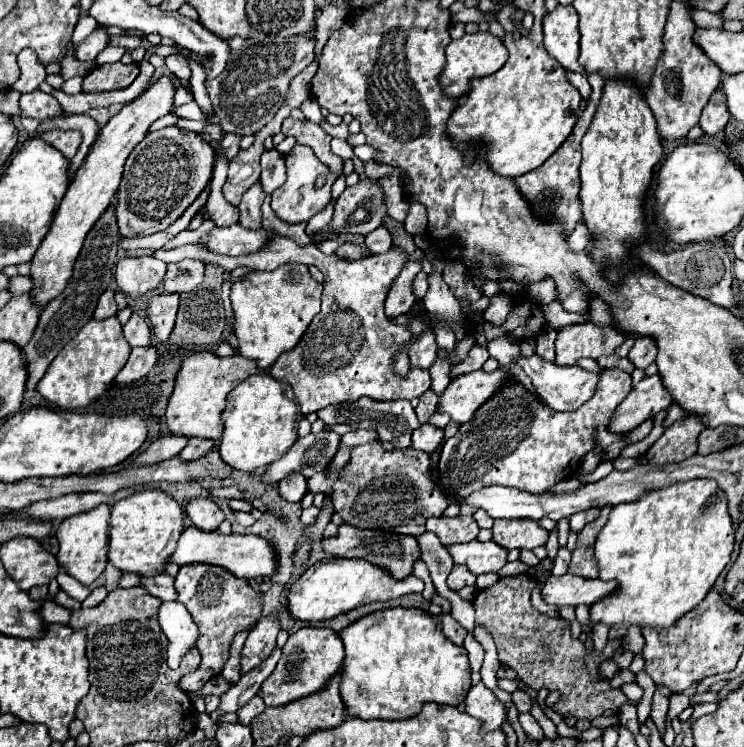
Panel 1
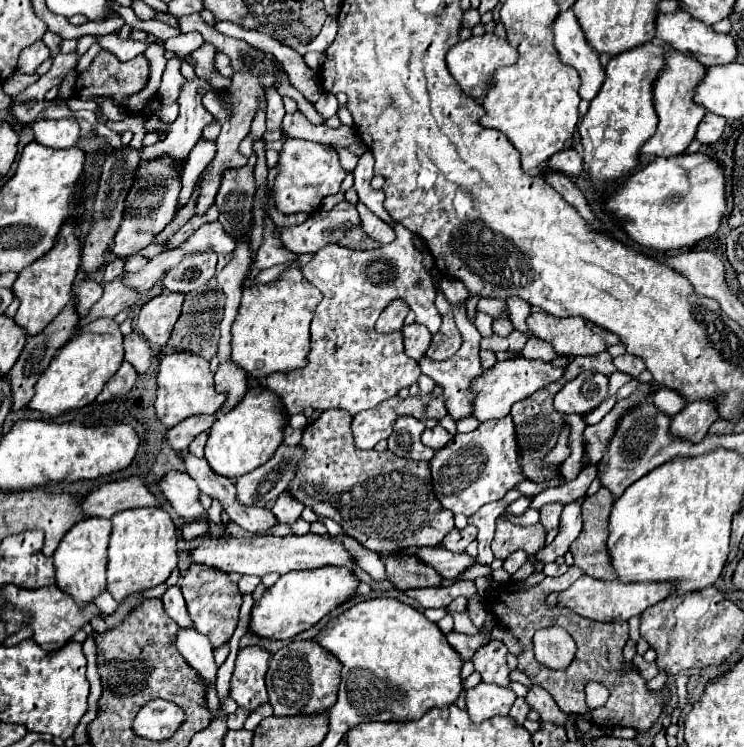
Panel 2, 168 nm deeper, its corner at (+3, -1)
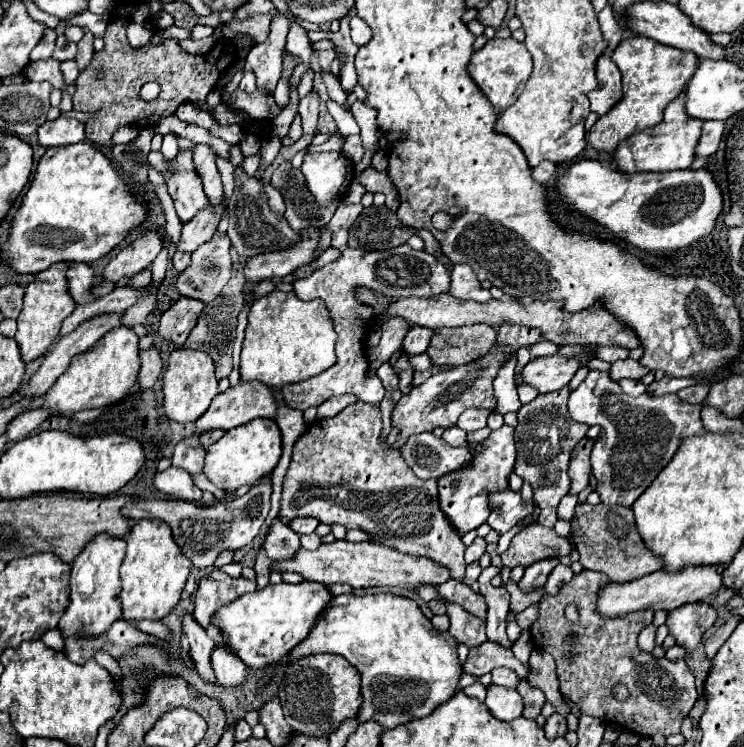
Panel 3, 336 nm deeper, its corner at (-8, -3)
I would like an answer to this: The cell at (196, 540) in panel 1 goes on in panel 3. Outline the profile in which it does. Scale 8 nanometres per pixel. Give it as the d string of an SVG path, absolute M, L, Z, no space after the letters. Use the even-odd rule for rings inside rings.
M334 541L330 545L320 545L316 551L300 549L294 559L284 563L274 563L272 571L296 571L308 581L318 581L324 585L348 583L354 589L382 587L382 585L416 589L422 583L436 587L450 579L446 567L440 567L438 563L428 561L426 557L412 557L380 543L348 543L348 541Z

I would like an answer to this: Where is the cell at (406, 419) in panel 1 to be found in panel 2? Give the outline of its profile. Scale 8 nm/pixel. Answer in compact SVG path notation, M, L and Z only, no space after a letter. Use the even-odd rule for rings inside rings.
M397 417L393 425L393 433L389 435L389 451L393 451L397 457L431 461L435 451L421 443L419 437L423 429L425 429L425 421L417 421L415 417Z

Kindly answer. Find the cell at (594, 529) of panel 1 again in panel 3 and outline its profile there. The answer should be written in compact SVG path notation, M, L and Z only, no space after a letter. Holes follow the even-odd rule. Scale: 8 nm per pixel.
M580 503L572 519L570 539L580 553L582 567L588 571L600 571L614 583L628 583L664 567L664 561L656 559L656 555L652 555L652 551L648 551L646 543L640 539L632 509L620 505Z

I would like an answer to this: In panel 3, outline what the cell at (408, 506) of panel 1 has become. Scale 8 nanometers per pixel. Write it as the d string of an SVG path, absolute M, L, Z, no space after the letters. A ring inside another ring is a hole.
M354 403L330 419L316 419L308 425L306 433L294 443L292 463L286 471L282 483L282 503L280 519L292 521L296 517L314 517L320 523L338 523L346 529L362 529L372 535L376 543L392 547L400 553L412 557L428 557L434 563L448 567L450 579L462 581L466 573L464 563L464 545L456 529L448 523L438 503L438 483L418 479L408 463L404 461L400 449L388 447L380 441L382 413L378 405L372 403Z

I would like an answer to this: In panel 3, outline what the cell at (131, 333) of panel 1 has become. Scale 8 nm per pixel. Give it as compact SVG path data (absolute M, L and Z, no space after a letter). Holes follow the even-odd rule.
M152 347L148 351L142 351L140 353L140 359L142 359L142 367L140 367L140 377L138 377L138 385L142 389L150 389L154 387L154 383L158 381L160 373L162 373L162 359L160 359L160 353Z

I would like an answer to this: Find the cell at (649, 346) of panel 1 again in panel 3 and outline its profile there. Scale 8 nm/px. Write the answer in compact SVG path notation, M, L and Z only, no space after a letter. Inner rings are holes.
M624 359L624 361L616 361L612 363L610 367L610 377L614 381L620 381L620 379L640 379L648 373L648 369L644 365L640 365L638 361L634 359Z

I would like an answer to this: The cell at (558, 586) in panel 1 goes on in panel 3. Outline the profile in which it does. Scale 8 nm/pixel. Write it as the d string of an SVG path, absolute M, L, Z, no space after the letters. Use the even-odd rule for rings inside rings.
M728 565L720 567L684 567L684 571L656 571L650 575L644 575L630 583L610 583L600 591L598 597L598 611L606 617L618 617L632 611L644 611L644 609L666 609L672 611L676 607L682 607L686 603L702 601L704 597L712 595L722 587L722 573Z

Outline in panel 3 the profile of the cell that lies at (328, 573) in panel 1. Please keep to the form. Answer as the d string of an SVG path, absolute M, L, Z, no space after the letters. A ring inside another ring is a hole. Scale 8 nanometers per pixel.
M310 581L300 585L266 585L264 589L256 589L254 593L242 595L240 599L224 605L216 615L212 615L212 625L218 627L224 637L222 647L236 653L250 669L264 669L278 663L292 651L292 647L306 639L316 615L324 611L330 597L332 595L326 585Z

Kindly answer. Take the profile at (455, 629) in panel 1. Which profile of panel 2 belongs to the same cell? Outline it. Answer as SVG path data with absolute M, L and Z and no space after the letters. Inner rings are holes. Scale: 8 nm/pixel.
M455 629L451 633L447 633L447 641L461 655L463 661L471 659L475 649L485 643L485 639L481 635L463 635L463 633L457 633Z

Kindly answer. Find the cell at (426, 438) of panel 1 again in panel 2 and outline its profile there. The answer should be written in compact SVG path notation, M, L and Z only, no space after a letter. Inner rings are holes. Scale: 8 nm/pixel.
M437 425L437 427L433 427L433 429L425 429L423 435L421 435L423 445L427 445L427 447L431 447L431 449L435 449L435 451L441 449L443 445L447 445L449 439L451 439L449 431L443 429L441 425Z

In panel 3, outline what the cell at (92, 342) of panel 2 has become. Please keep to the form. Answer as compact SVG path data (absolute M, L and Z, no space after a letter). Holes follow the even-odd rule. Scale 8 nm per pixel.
M118 327L108 331L92 349L72 359L68 371L62 373L50 387L50 391L44 395L46 401L42 407L70 415L82 409L96 409L122 401L138 381L140 371L138 355L140 355L138 337L132 329Z

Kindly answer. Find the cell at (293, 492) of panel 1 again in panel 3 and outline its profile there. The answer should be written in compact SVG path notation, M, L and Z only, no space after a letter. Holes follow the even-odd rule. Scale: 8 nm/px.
M300 517L300 519L292 519L288 525L290 525L296 533L300 533L300 535L308 535L308 533L314 533L314 529L318 527L318 519Z

